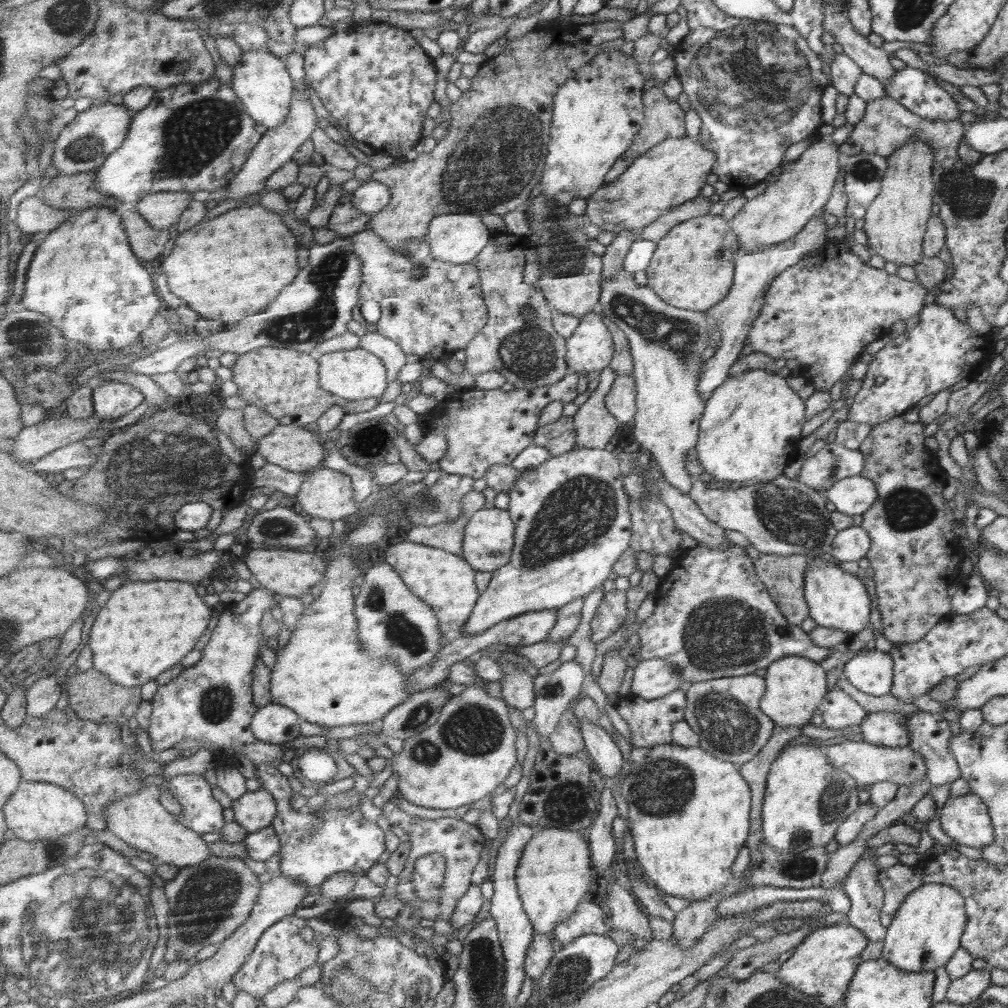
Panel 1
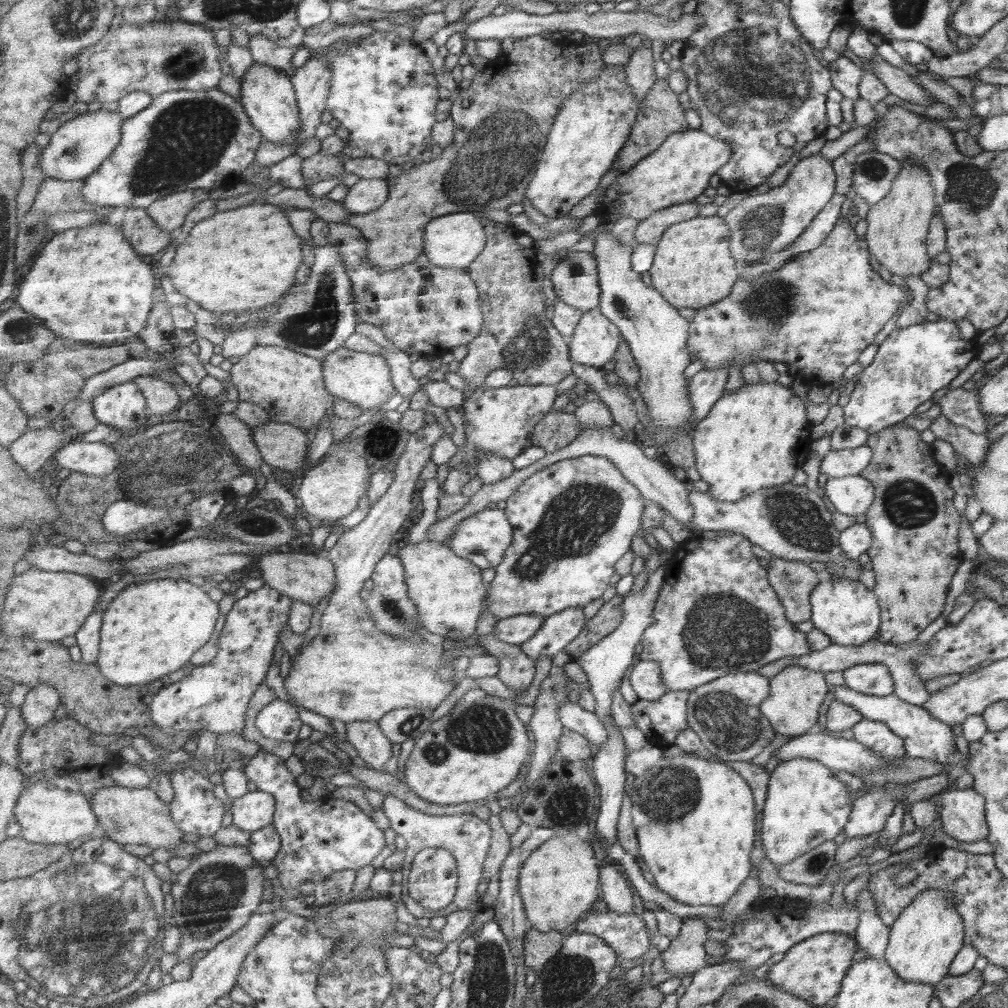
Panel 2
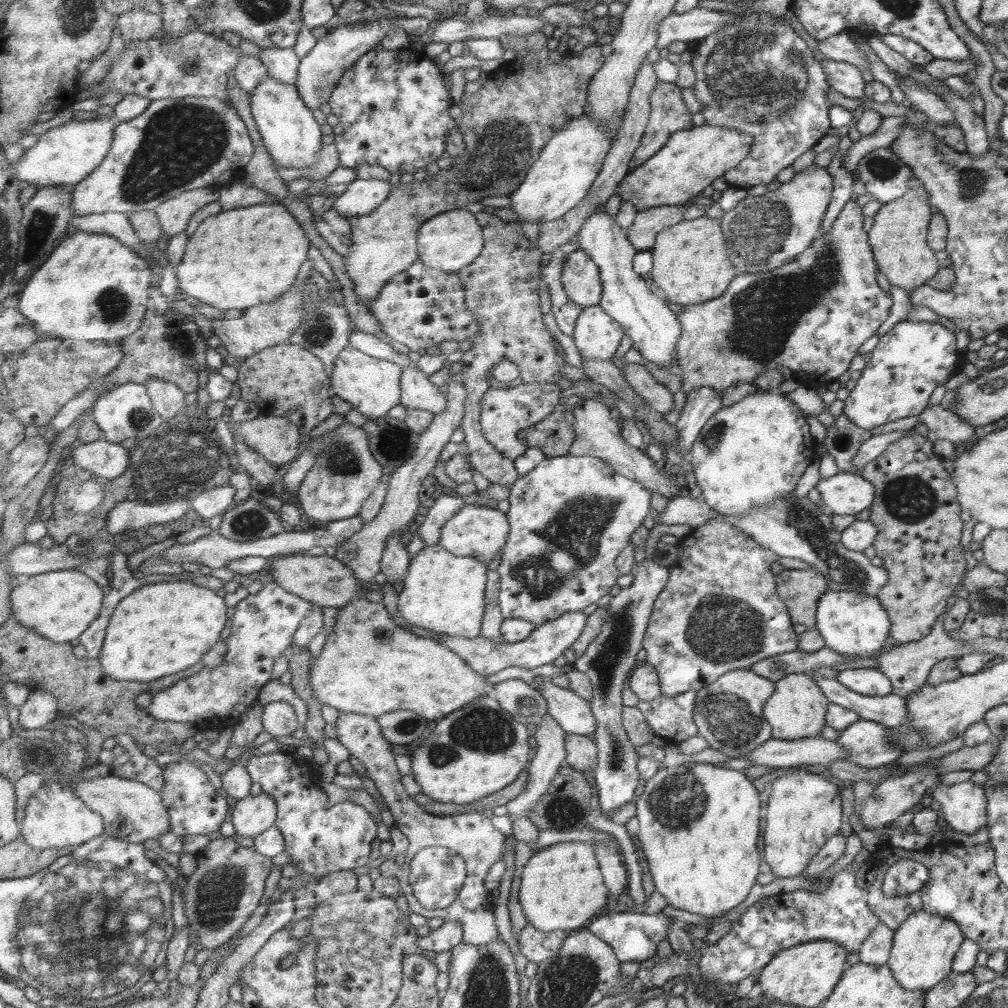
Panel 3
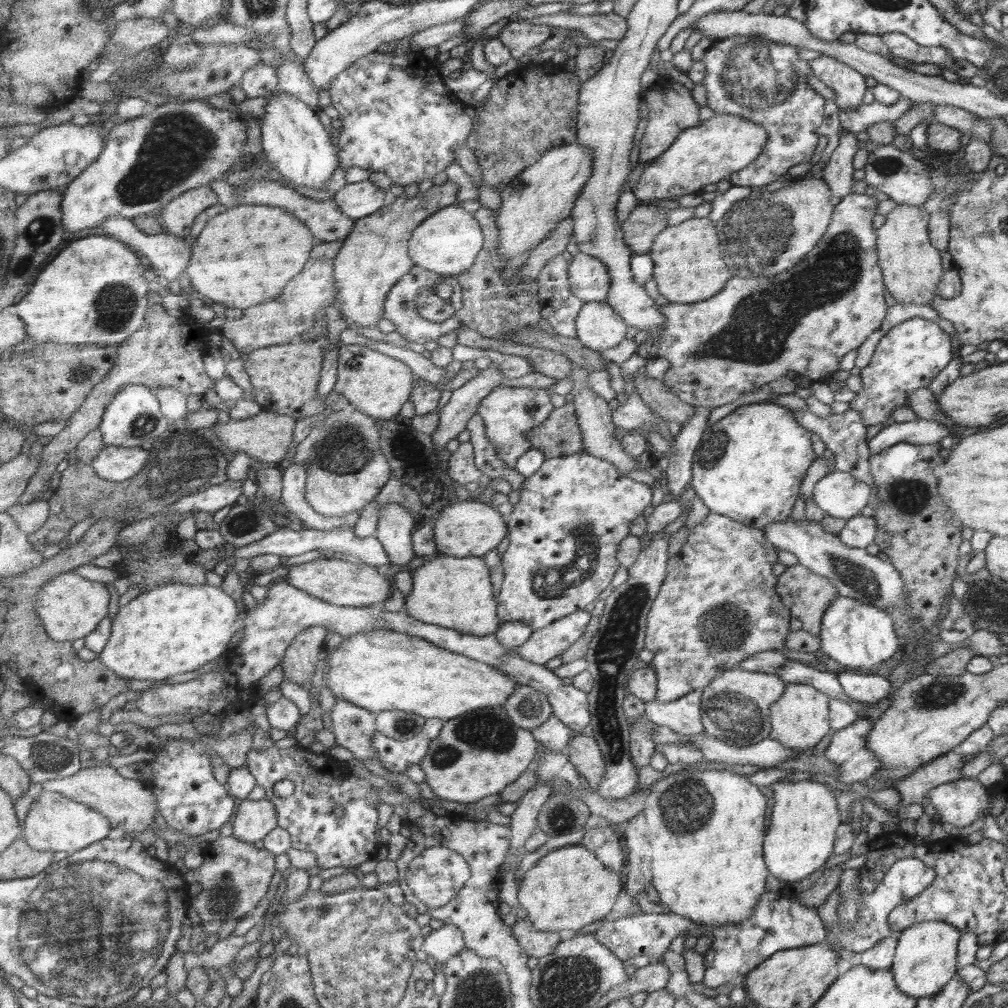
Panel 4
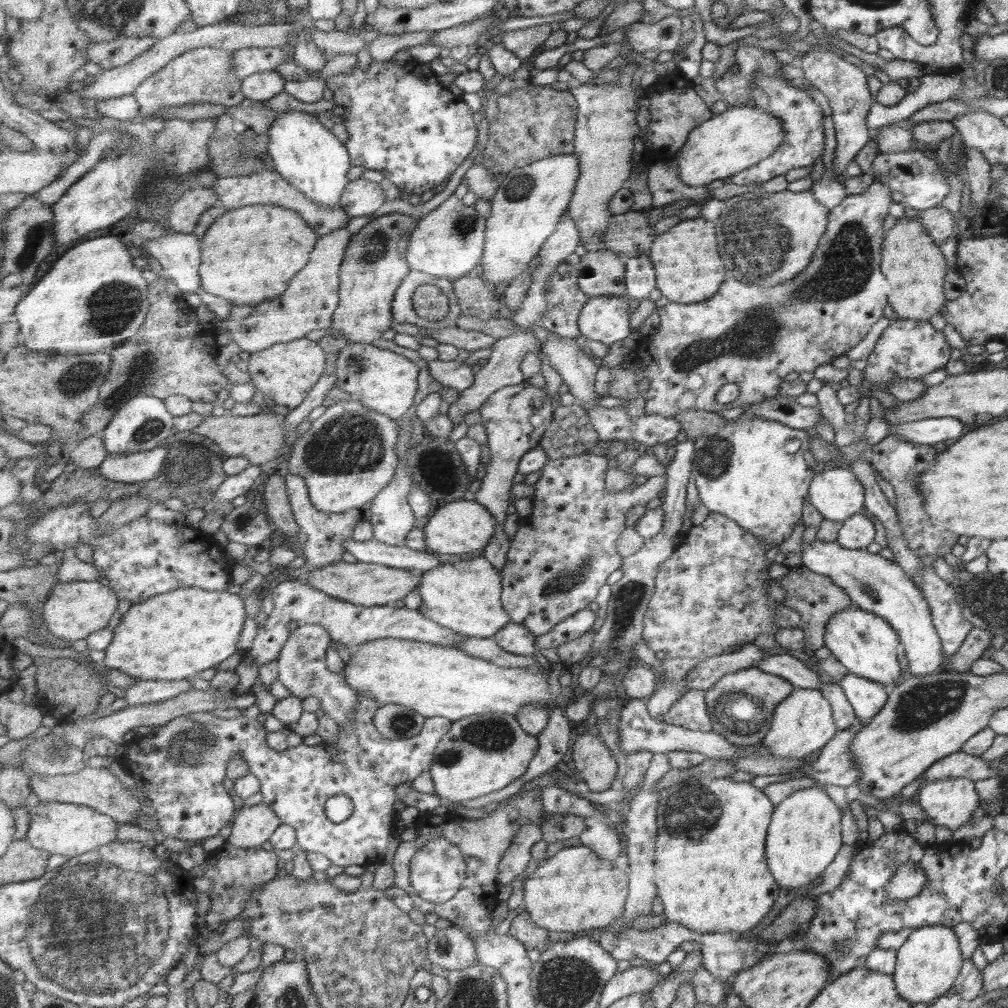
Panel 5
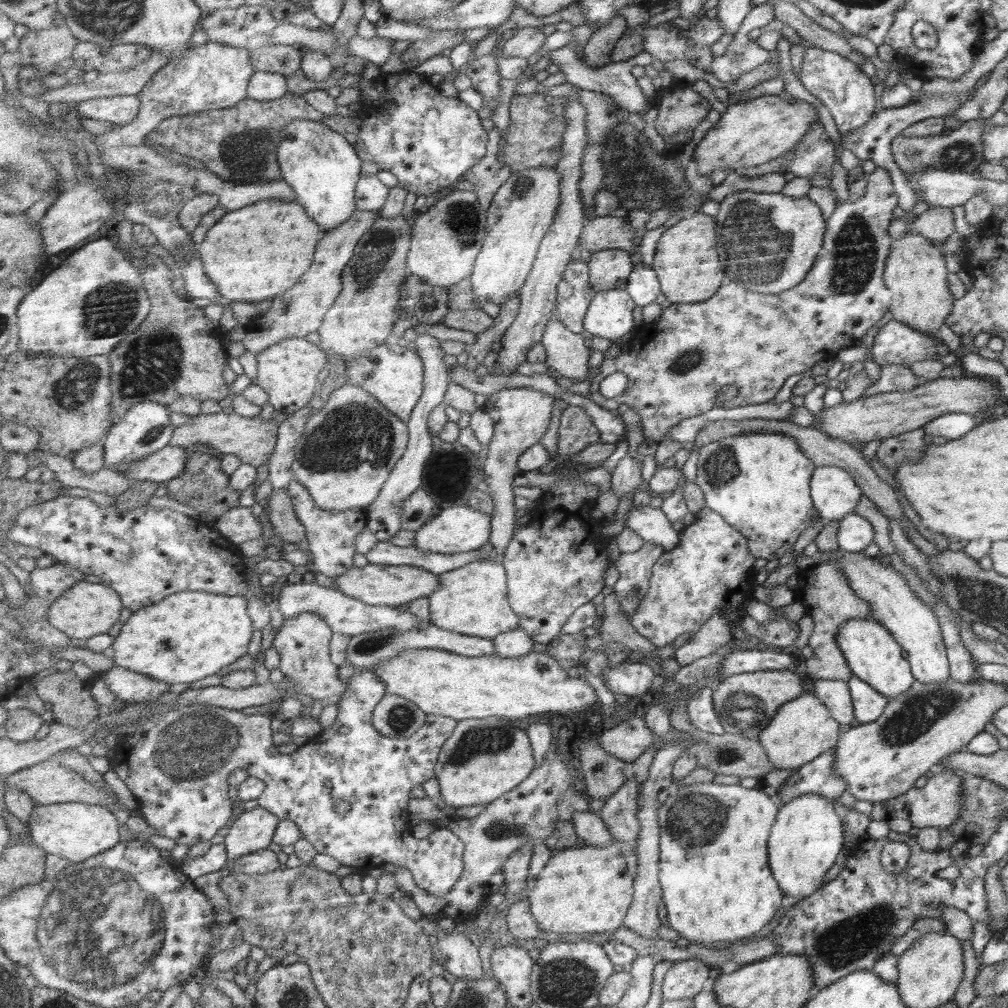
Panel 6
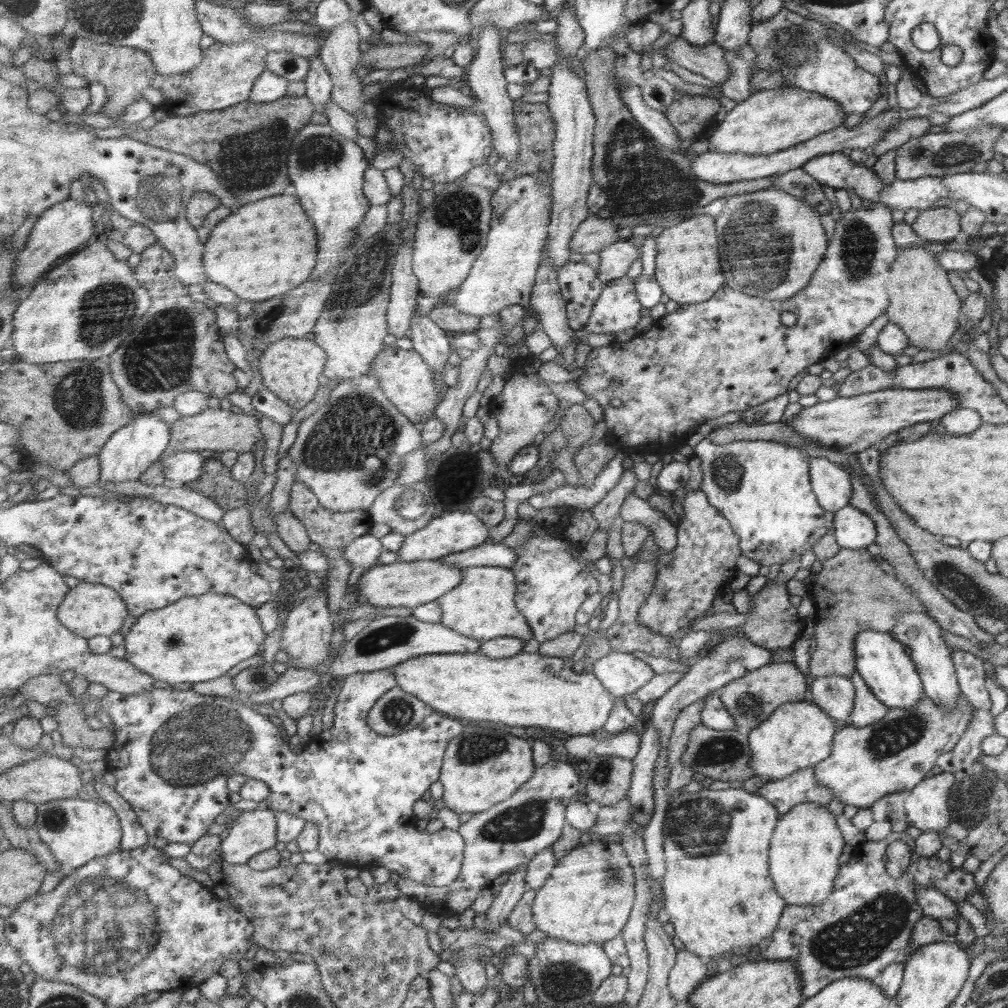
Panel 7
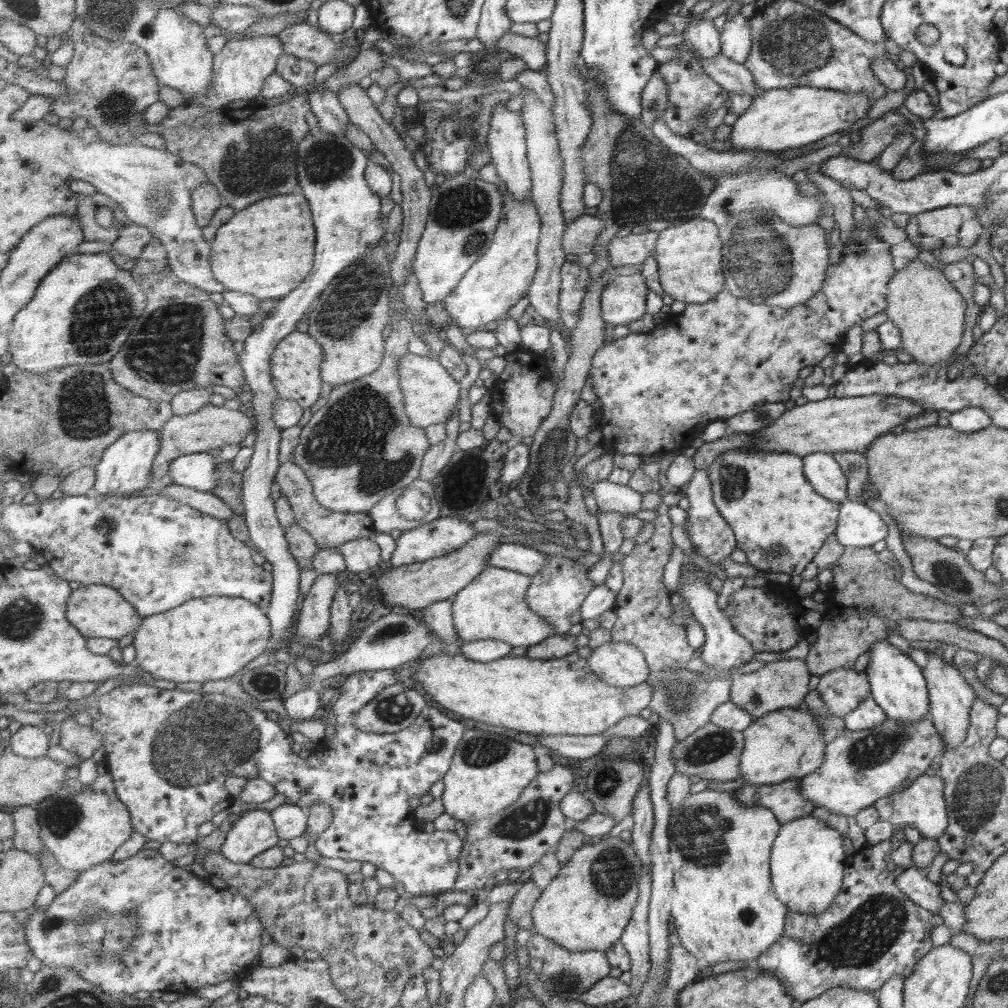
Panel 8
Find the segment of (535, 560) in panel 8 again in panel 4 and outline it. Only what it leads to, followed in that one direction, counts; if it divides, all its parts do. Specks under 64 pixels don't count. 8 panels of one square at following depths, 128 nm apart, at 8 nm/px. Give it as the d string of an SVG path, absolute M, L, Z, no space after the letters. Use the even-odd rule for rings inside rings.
M283 526L278 528L273 534L266 536L263 540L253 542L253 544L247 544L247 546L237 546L233 548L234 562L237 558L252 558L255 556L261 556L262 554L279 554L284 558L289 556L299 556L299 554L305 554L305 552L311 552L311 550L329 552L340 552L347 556L349 559L357 560L370 564L371 566L380 567L385 569L388 565L391 565L391 559L389 559L389 553L385 550L383 543L376 536L360 537L356 534L354 528L345 526L343 528L337 528L337 530L329 530L329 532L323 532L323 530L301 529L295 531L289 527Z

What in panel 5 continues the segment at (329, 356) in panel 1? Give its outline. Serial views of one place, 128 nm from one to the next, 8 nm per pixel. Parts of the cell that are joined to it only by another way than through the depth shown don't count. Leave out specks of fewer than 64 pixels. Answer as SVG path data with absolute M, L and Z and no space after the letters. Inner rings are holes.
M347 342L341 345L336 366L337 386L362 400L370 409L401 421L415 404L415 396L419 392L419 366L393 350Z

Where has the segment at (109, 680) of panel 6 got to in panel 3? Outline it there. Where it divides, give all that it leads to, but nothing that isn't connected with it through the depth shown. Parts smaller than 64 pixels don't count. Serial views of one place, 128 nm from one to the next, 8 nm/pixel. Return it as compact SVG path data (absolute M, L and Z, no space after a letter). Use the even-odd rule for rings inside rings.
M264 579L264 586L255 594L249 594L236 606L224 638L228 653L224 662L216 668L205 668L194 676L185 678L153 695L147 710L160 721L177 721L209 726L217 716L217 726L235 724L243 713L258 702L260 691L271 681L273 664L277 658L287 656L294 636L303 620L317 611L310 600L287 591L272 579ZM571 612L553 620L548 624L535 628L534 632L526 640L517 643L500 642L486 638L482 634L478 638L456 638L456 636L440 635L441 643L447 648L453 649L458 656L461 656L475 671L482 676L489 676L501 672L510 666L534 669L544 664L552 664L565 655L565 652L577 642L585 631L588 622L587 614L583 612Z

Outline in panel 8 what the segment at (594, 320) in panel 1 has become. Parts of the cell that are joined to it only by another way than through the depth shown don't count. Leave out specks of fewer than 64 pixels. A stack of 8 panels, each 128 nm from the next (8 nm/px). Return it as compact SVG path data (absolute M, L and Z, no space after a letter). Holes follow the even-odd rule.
M641 272L631 276L618 276L608 282L602 296L602 313L613 326L629 326L647 313L648 288Z

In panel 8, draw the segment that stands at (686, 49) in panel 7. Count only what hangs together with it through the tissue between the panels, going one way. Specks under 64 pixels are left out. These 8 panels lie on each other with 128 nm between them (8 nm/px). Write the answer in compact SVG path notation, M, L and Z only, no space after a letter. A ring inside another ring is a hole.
M719 53L715 58L698 58L698 61L711 80L722 85L727 92L747 94L751 99L763 94L764 90L753 83L751 73L743 65L731 62L723 54Z

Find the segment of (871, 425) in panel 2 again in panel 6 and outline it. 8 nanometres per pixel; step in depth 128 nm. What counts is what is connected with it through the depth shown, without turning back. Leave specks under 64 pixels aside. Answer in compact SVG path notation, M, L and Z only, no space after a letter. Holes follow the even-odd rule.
M897 320L877 328L870 346L873 361L883 367L887 363L909 367L916 360L940 360L948 349L943 344L934 345L936 336L925 336Z

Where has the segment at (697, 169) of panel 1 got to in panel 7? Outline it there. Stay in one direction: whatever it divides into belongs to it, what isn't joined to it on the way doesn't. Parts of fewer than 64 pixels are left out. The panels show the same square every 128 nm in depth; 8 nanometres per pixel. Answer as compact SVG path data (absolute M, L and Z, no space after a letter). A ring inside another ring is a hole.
M782 84L779 88L751 93L743 102L735 103L707 139L709 152L763 156L828 132L831 128L843 125L843 120L845 114L841 112L841 105L837 101L817 92Z

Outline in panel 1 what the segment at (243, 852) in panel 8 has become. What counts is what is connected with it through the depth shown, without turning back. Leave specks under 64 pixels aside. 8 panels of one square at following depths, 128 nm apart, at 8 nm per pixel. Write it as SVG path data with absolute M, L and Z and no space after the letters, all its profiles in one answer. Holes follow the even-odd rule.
M263 788L247 791L232 803L234 822L248 833L254 833L265 827L271 827L278 815L278 802L273 794Z

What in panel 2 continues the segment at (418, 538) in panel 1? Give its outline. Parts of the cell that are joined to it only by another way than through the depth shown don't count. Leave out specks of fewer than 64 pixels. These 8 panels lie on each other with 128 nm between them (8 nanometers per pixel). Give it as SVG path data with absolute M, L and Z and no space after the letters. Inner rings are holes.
M584 427L581 430L581 434L566 448L557 450L557 452L546 453L546 457L535 464L531 464L526 469L516 469L516 471L505 480L501 480L494 484L483 483L480 489L471 496L469 504L465 505L459 512L452 514L445 520L435 521L429 526L426 536L427 539L432 541L439 541L445 545L449 545L449 539L451 535L455 533L457 525L475 513L481 512L487 508L493 507L494 503L506 501L524 482L527 478L533 476L539 470L559 462L563 459L579 458L579 456L593 454L601 455L614 461L615 465L618 465L619 470L630 480L639 491L643 493L643 496L651 501L652 504L659 504L665 508L676 520L680 521L684 526L689 529L693 529L691 526L691 517L693 517L693 506L689 502L690 495L690 483L687 480L677 480L673 475L672 468L666 468L661 464L659 460L649 458L643 454L643 450L638 448L637 442L622 441L619 437L613 434L613 427Z

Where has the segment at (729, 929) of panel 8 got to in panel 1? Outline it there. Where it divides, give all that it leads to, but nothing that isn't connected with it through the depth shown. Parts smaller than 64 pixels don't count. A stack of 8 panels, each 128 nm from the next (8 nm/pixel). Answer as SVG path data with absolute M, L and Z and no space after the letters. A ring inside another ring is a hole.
M675 742L671 744L659 744L659 747L653 747L650 753L641 762L633 764L627 760L618 782L618 791L621 793L628 806L628 820L630 832L634 841L634 849L637 854L637 860L644 870L644 877L656 886L661 892L674 895L689 901L704 900L707 896L714 895L715 892L721 891L731 878L731 864L737 856L737 852L743 848L745 838L750 836L750 788L743 780L737 765L729 761L720 760L718 757L710 756L701 748L684 748Z

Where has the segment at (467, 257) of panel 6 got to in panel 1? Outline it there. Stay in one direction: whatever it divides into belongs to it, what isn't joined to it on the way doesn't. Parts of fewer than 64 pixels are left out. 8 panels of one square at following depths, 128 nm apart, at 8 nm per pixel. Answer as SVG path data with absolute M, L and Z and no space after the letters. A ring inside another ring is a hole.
M470 213L437 216L427 236L434 256L451 264L469 264L477 260L492 235L480 217Z

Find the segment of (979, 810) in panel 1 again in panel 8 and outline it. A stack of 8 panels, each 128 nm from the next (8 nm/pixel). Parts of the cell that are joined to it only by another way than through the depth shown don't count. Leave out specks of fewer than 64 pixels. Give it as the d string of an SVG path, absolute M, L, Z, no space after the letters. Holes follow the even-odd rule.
M925 773L919 775L907 788L899 792L891 793L877 799L872 805L878 812L879 821L887 821L896 829L907 826L915 828L920 834L920 838L936 840L945 832L948 825L947 812L942 794L943 780L936 774L928 776Z

